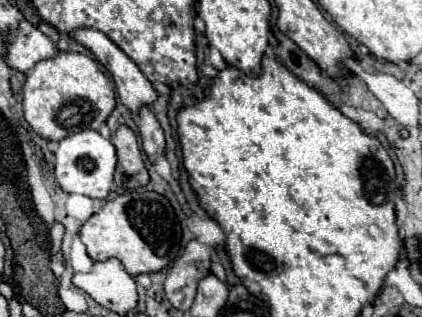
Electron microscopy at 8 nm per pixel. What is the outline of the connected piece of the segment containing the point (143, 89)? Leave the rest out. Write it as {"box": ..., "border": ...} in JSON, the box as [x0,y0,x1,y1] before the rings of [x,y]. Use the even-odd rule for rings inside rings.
{"box":[72,27,156,113],"border":[[[84,27],[84,29],[76,29],[76,31],[72,31],[72,39],[76,39],[80,45],[84,45],[86,49],[90,49],[92,53],[94,53],[94,57],[110,71],[110,75],[112,75],[112,79],[114,79],[114,83],[116,83],[116,91],[118,91],[118,97],[120,97],[120,101],[132,111],[132,113],[138,113],[138,107],[140,105],[152,105],[154,101],[156,101],[156,89],[152,87],[152,83],[144,77],[144,73],[138,69],[138,65],[118,47],[118,45],[114,45],[102,31],[98,31],[98,29],[88,29],[88,27]]]}

